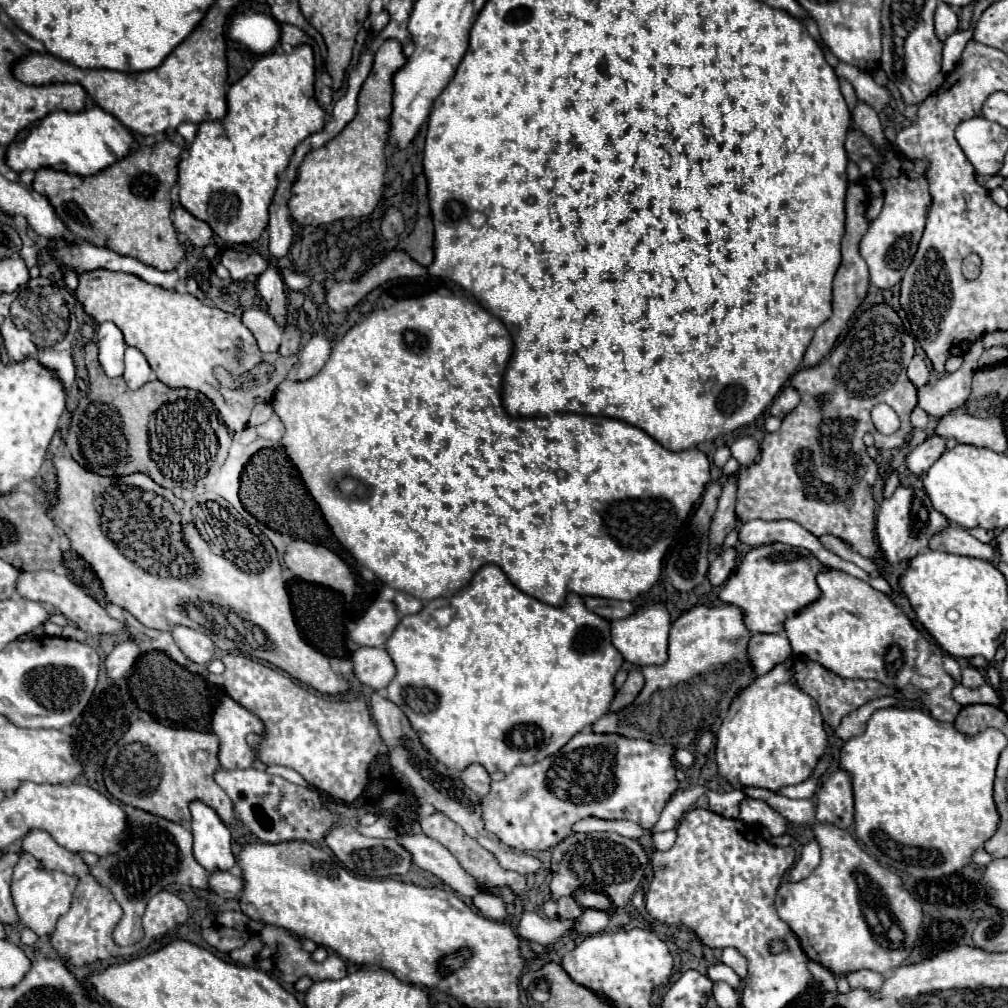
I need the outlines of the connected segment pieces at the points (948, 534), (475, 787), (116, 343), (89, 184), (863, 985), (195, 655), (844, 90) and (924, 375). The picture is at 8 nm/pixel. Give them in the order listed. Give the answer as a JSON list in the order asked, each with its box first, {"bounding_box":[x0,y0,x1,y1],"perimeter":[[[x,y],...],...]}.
[{"bounding_box":[928,525,996,561],"perimeter":[[[948,525],[946,529],[938,531],[938,535],[934,535],[930,539],[928,547],[934,549],[934,551],[978,557],[978,559],[984,559],[984,561],[992,561],[994,553],[996,553],[992,545],[986,545],[986,543],[974,539],[966,529],[962,529],[958,525]]]},{"bounding_box":[460,765,490,795],"perimeter":[[[482,765],[466,767],[466,771],[460,773],[460,779],[462,783],[466,783],[466,787],[470,787],[478,795],[486,795],[490,789],[490,775]]]},{"bounding_box":[98,323,126,377],"perimeter":[[[100,323],[98,327],[98,357],[108,377],[120,377],[124,373],[126,341],[122,331],[114,323]]]},{"bounding_box":[34,131,186,271],"perimeter":[[[168,131],[164,141],[130,151],[118,163],[90,177],[38,169],[34,191],[50,199],[60,219],[78,239],[134,257],[160,271],[172,271],[184,259],[184,247],[178,243],[170,219],[170,189],[178,179],[182,147],[186,147],[186,141],[176,131]]]},{"bounding_box":[846,969,886,991],"perimeter":[[[862,969],[862,971],[854,971],[854,973],[850,973],[846,979],[848,979],[848,983],[850,983],[852,989],[878,991],[878,989],[882,987],[886,975],[876,973],[876,971],[866,971],[866,969]]]},{"bounding_box":[172,627,214,665],"perimeter":[[[174,627],[172,637],[174,637],[176,645],[180,647],[180,651],[190,661],[200,663],[200,665],[210,663],[210,659],[214,655],[214,643],[206,633],[190,629],[190,627]]]},{"bounding_box":[839,79,858,112],"perimeter":[[[839,79],[839,83],[840,83],[841,93],[843,94],[847,102],[849,110],[852,112],[858,101],[856,93],[850,82],[846,81],[846,79]]]},{"bounding_box":[908,355,930,387],"perimeter":[[[914,355],[910,367],[908,367],[908,377],[916,387],[922,387],[930,379],[930,369],[926,367],[926,361],[920,355]]]}]

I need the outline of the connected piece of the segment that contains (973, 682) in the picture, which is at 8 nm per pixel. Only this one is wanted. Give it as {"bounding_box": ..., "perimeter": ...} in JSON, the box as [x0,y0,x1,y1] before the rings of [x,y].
{"bounding_box":[962,667,986,689],"perimeter":[[[966,667],[964,671],[962,671],[962,685],[964,687],[968,687],[968,689],[978,689],[980,685],[984,685],[986,683],[986,679],[984,679],[984,675],[976,669],[976,667]]]}

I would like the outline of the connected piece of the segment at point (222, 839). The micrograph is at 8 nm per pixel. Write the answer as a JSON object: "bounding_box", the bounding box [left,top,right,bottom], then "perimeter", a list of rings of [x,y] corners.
{"bounding_box":[190,801,236,871],"perimeter":[[[202,801],[190,803],[194,859],[208,871],[230,871],[236,865],[232,855],[232,835],[220,815]]]}

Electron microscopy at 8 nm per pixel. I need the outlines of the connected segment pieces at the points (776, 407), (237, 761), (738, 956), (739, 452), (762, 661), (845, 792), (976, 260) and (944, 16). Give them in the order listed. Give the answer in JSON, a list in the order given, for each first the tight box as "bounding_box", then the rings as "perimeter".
[{"bounding_box":[769,385,800,419],"perimeter":[[[786,385],[786,387],[780,391],[780,395],[774,399],[772,407],[769,408],[769,412],[772,413],[774,417],[780,417],[780,419],[782,419],[782,417],[788,415],[798,403],[800,403],[798,391],[796,391],[794,387]]]},{"bounding_box":[212,687,264,769],"perimeter":[[[214,687],[214,691],[218,693],[218,707],[214,709],[214,719],[212,719],[212,731],[218,735],[220,739],[220,749],[218,749],[218,761],[224,769],[248,769],[252,767],[256,755],[254,755],[254,749],[246,743],[246,735],[248,733],[262,733],[264,731],[264,725],[262,721],[252,715],[250,711],[246,711],[240,703],[236,703],[234,699],[230,699],[226,693],[218,691]]]},{"bounding_box":[722,947,748,975],"perimeter":[[[726,947],[726,949],[724,949],[724,953],[722,953],[722,963],[728,965],[728,967],[732,967],[738,975],[746,975],[748,961],[746,961],[746,957],[744,957],[738,949],[734,949],[734,947]]]},{"bounding_box":[730,437,760,467],"perimeter":[[[742,437],[742,439],[734,441],[734,445],[730,449],[732,449],[732,457],[736,457],[742,467],[748,467],[750,463],[756,461],[756,457],[760,453],[760,443],[754,437]]]},{"bounding_box":[746,635,792,675],"perimeter":[[[752,635],[746,655],[750,655],[754,673],[766,675],[774,665],[792,655],[792,647],[786,635]]]},{"bounding_box":[816,771,854,829],"perimeter":[[[834,771],[816,793],[816,817],[822,823],[834,823],[842,829],[854,823],[854,797],[852,783],[846,771]]]},{"bounding_box":[962,255,980,279],"perimeter":[[[978,255],[966,257],[964,265],[962,265],[962,273],[966,279],[976,279],[980,275],[980,257]]]},{"bounding_box":[934,1,958,41],"perimeter":[[[942,1],[936,7],[934,29],[936,29],[936,35],[938,35],[940,41],[946,41],[946,37],[956,33],[956,29],[958,29],[958,17],[956,17],[956,13],[950,9],[950,5],[946,5]]]}]

